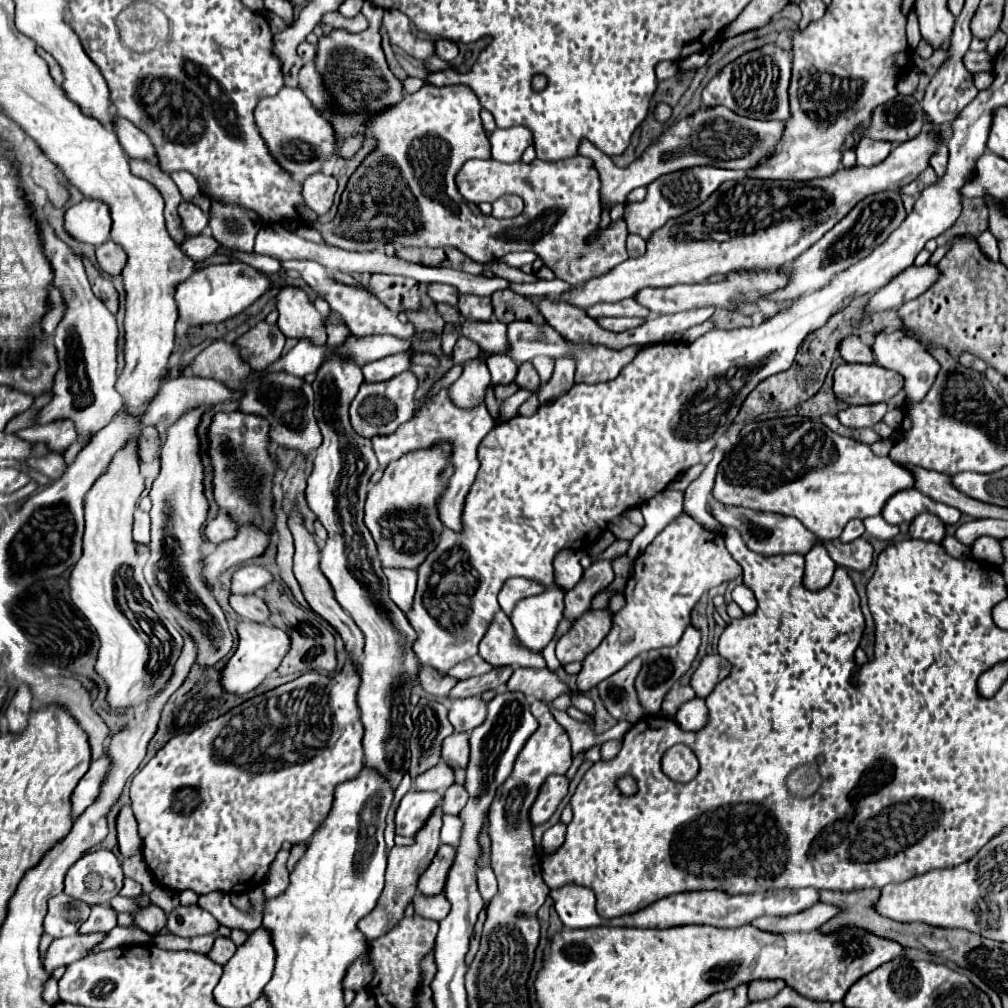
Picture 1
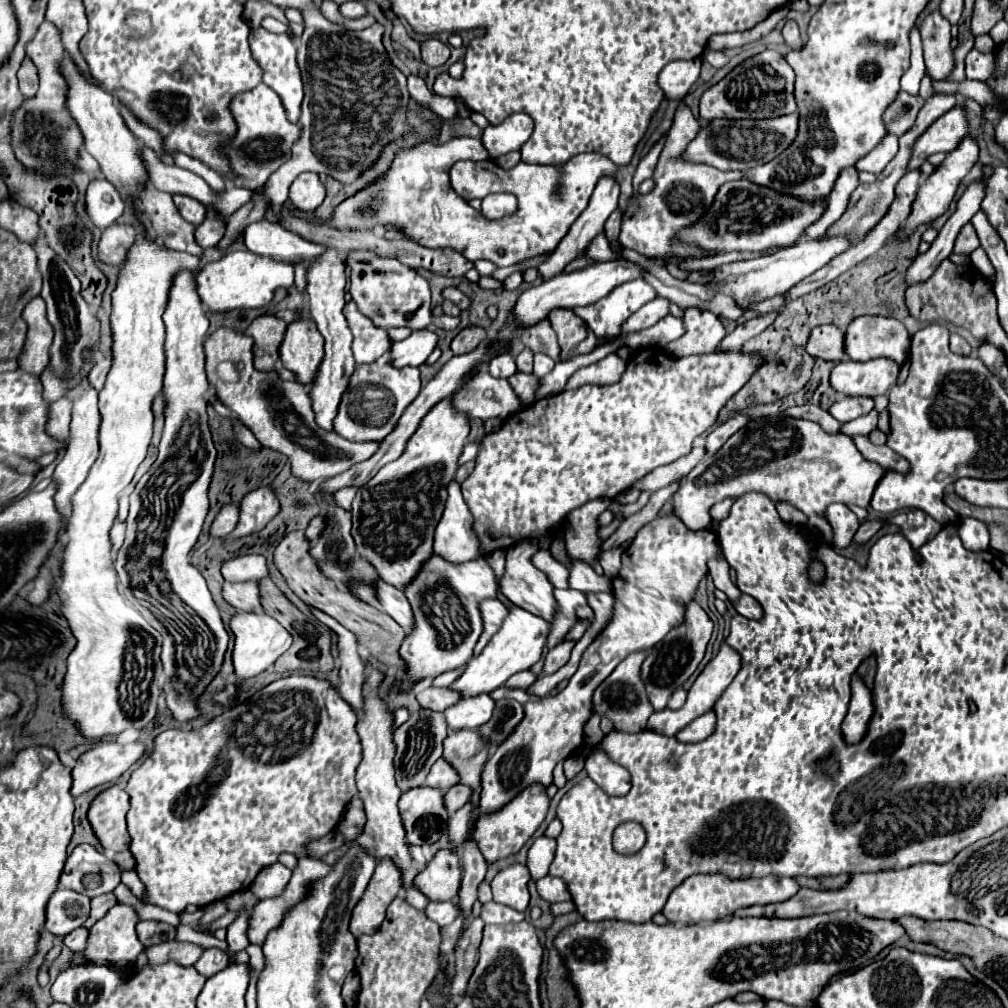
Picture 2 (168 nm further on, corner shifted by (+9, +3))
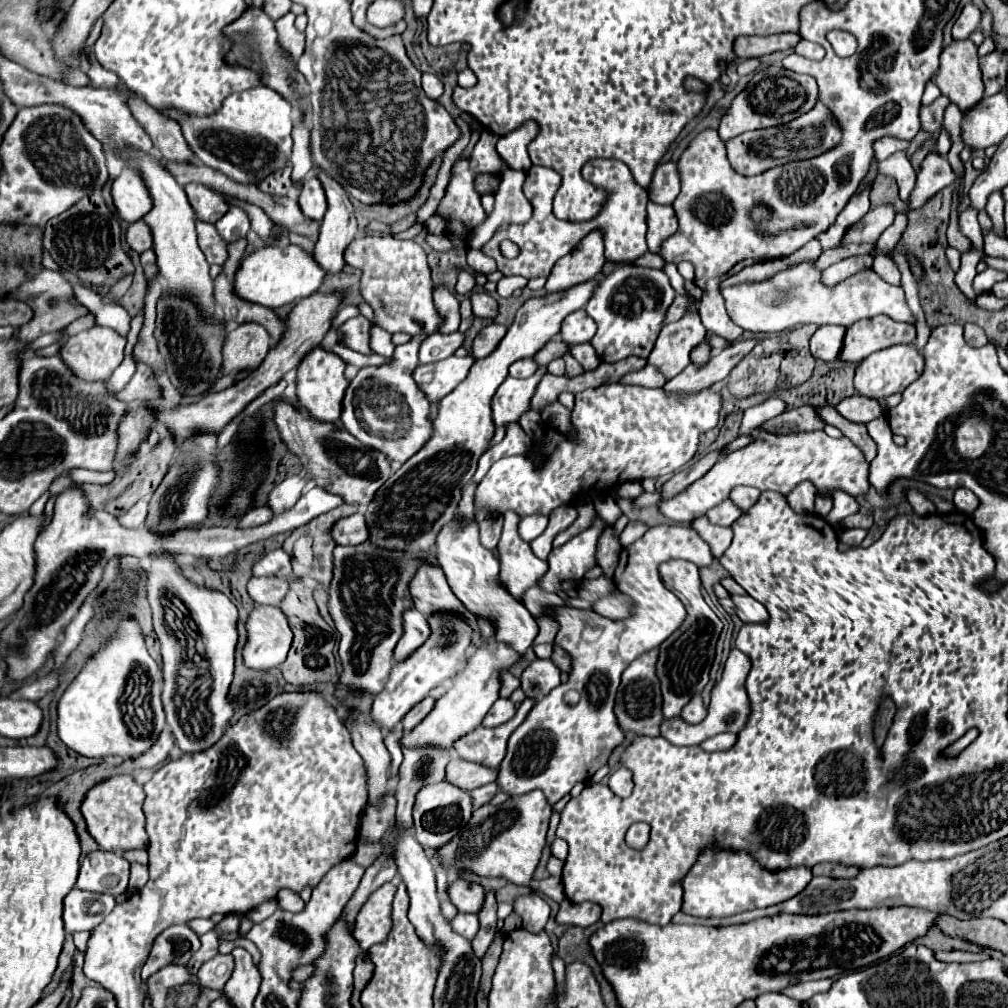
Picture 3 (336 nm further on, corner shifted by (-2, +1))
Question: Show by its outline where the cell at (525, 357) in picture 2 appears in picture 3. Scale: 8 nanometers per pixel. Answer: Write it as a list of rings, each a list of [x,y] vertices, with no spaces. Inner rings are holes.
[[[551,339],[533,359],[535,359],[535,363],[539,365],[539,367],[547,367],[553,359],[557,359],[557,357],[561,357],[563,353],[567,351],[567,343],[563,343],[563,341],[555,341],[555,339]]]

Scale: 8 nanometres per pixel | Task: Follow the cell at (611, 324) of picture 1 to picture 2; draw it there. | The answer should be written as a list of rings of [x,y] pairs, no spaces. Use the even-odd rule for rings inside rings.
[[[656,297],[654,301],[646,303],[642,309],[638,309],[622,327],[624,333],[628,331],[640,331],[646,327],[656,325],[660,319],[664,319],[668,315],[668,299],[664,297]]]

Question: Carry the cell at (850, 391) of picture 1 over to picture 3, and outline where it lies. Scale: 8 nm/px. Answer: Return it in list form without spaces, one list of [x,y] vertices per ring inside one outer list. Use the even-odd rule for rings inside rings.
[[[895,345],[889,349],[883,349],[879,353],[869,355],[867,359],[863,359],[857,369],[855,369],[855,391],[865,395],[865,397],[873,397],[873,399],[885,399],[893,393],[901,393],[905,391],[905,387],[909,387],[923,371],[923,355],[917,353],[917,349],[913,345]]]

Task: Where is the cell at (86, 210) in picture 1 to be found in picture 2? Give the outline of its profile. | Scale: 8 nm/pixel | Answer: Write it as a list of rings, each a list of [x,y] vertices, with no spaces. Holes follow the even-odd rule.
[[[94,179],[86,191],[86,209],[92,223],[100,229],[106,229],[116,223],[124,213],[124,199],[106,179]]]

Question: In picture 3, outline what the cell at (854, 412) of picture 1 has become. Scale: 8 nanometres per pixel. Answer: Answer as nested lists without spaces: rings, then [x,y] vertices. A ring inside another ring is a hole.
[[[851,395],[851,397],[843,399],[835,409],[845,419],[849,419],[853,423],[865,423],[865,425],[885,413],[877,399],[869,399],[869,397],[863,397],[863,395]]]

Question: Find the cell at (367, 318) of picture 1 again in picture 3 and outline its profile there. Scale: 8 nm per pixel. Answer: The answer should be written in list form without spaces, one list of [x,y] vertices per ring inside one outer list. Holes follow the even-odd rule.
[[[357,315],[349,321],[345,321],[339,329],[337,329],[337,335],[339,339],[345,339],[345,345],[357,353],[363,353],[363,355],[373,355],[375,351],[371,349],[369,341],[371,341],[371,327],[373,323],[363,317],[363,315]]]

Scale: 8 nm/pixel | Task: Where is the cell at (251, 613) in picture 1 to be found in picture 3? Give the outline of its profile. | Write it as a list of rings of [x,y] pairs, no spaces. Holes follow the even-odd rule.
[[[249,579],[247,583],[247,593],[249,597],[257,603],[257,605],[279,605],[281,599],[285,597],[285,591],[287,591],[289,583],[285,579]]]

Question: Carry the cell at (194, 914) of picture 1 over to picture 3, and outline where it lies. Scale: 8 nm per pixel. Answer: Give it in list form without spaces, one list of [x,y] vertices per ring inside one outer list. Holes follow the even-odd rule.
[[[273,901],[273,903],[265,903],[265,905],[259,905],[259,907],[255,907],[253,911],[247,913],[247,919],[251,919],[253,923],[259,923],[259,921],[267,919],[267,917],[277,909],[277,907],[279,907],[277,901]]]

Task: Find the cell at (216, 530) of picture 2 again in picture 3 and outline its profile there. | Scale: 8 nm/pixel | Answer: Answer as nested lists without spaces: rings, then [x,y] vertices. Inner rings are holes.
[[[255,507],[255,509],[247,511],[245,515],[241,515],[237,519],[237,527],[239,529],[243,529],[243,527],[257,527],[257,525],[267,523],[271,517],[273,517],[273,513],[269,513],[269,507]]]

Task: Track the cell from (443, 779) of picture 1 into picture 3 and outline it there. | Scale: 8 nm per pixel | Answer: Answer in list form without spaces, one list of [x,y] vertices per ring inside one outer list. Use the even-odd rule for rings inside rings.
[[[453,757],[449,761],[447,775],[445,775],[445,781],[453,783],[465,791],[473,791],[481,785],[495,781],[495,779],[497,779],[495,769],[489,769],[489,767],[483,767],[477,763],[469,763],[469,761],[463,761],[459,757]]]

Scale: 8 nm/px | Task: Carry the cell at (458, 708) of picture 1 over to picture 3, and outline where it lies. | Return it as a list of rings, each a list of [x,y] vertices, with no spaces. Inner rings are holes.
[[[497,699],[497,703],[493,703],[493,711],[489,711],[489,715],[485,715],[481,725],[499,727],[505,721],[509,721],[513,715],[515,715],[515,705],[509,699]]]

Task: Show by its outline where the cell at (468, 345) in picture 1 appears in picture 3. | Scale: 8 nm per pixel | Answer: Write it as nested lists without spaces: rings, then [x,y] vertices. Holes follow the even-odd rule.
[[[491,323],[487,327],[483,327],[479,331],[479,335],[473,339],[473,345],[471,345],[471,355],[475,359],[481,359],[481,357],[487,357],[497,345],[499,341],[503,339],[503,335],[507,333],[507,327],[503,325],[497,325],[497,323]]]

